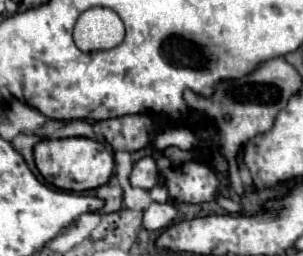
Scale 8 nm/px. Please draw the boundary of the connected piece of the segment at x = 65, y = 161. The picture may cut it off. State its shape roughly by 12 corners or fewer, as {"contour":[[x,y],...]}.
{"contour":[[92,138],[42,140],[46,182],[84,192],[106,184],[114,154]]}

